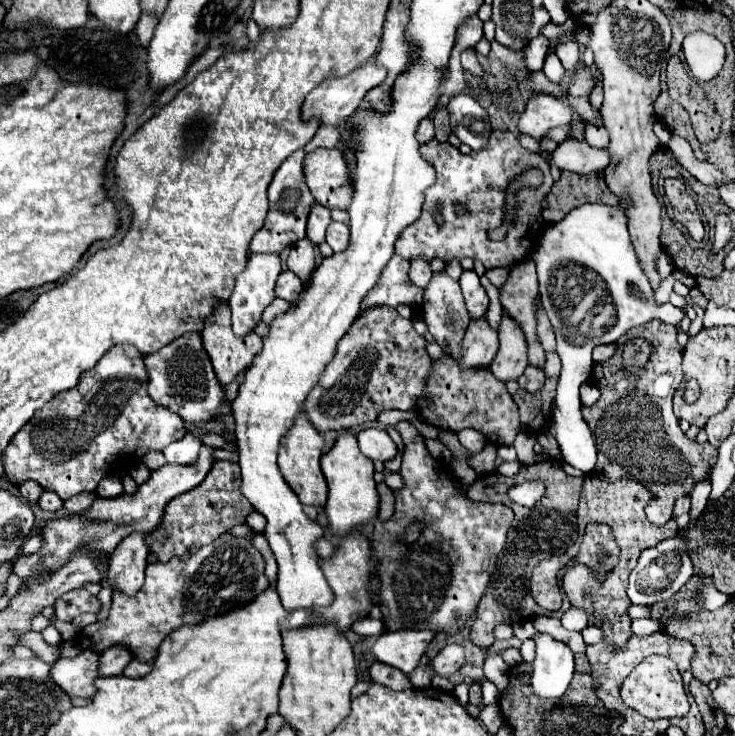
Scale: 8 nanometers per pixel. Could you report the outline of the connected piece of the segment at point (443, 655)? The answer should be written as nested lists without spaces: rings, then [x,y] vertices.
[[[448,644],[442,648],[442,652],[432,658],[430,662],[430,668],[434,674],[438,676],[446,676],[450,678],[456,670],[460,670],[460,666],[464,664],[464,648],[458,646],[458,644]]]

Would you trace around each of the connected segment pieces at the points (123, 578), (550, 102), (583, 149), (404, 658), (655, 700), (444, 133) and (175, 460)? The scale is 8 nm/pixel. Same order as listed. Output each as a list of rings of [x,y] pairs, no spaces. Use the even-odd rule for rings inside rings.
[[[146,534],[126,536],[110,554],[106,582],[112,590],[120,590],[126,596],[134,596],[144,584],[144,570],[148,548],[144,544]]]
[[[534,92],[520,116],[518,130],[536,140],[542,140],[552,128],[568,126],[572,120],[572,108],[556,96]]]
[[[564,140],[552,154],[550,162],[560,168],[574,174],[590,174],[604,170],[608,166],[610,154],[604,150],[590,148],[586,140]]]
[[[396,630],[396,632],[384,632],[372,648],[372,656],[378,662],[390,664],[406,674],[410,674],[430,642],[436,638],[436,632],[432,630]]]
[[[652,654],[644,662],[640,662],[636,666],[636,670],[630,674],[630,678],[624,680],[622,700],[626,706],[634,708],[638,714],[652,718],[652,720],[682,718],[690,708],[676,664],[672,660],[668,660],[666,656],[658,656],[658,654]]]
[[[445,108],[436,110],[432,115],[435,138],[438,142],[446,142],[452,133],[448,112]]]
[[[186,432],[180,440],[168,444],[164,448],[164,456],[170,464],[194,464],[200,446],[202,446],[202,442],[194,434]]]

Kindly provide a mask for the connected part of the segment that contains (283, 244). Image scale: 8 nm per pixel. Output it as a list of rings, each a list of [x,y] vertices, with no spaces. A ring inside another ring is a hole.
[[[296,150],[294,154],[290,154],[280,168],[274,172],[274,178],[268,186],[268,216],[264,220],[264,226],[254,234],[250,248],[248,248],[248,256],[252,254],[280,254],[284,248],[292,246],[296,240],[306,238],[306,220],[308,220],[308,212],[314,206],[314,196],[308,192],[308,186],[304,182],[304,172],[302,172],[302,160],[304,160],[304,150]]]

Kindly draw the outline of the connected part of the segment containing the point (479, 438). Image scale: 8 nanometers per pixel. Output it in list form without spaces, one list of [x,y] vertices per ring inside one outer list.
[[[460,430],[460,432],[458,432],[458,438],[460,438],[460,444],[462,444],[468,452],[472,452],[472,454],[480,452],[480,450],[488,444],[486,436],[480,434],[480,432],[476,432],[476,430]]]

